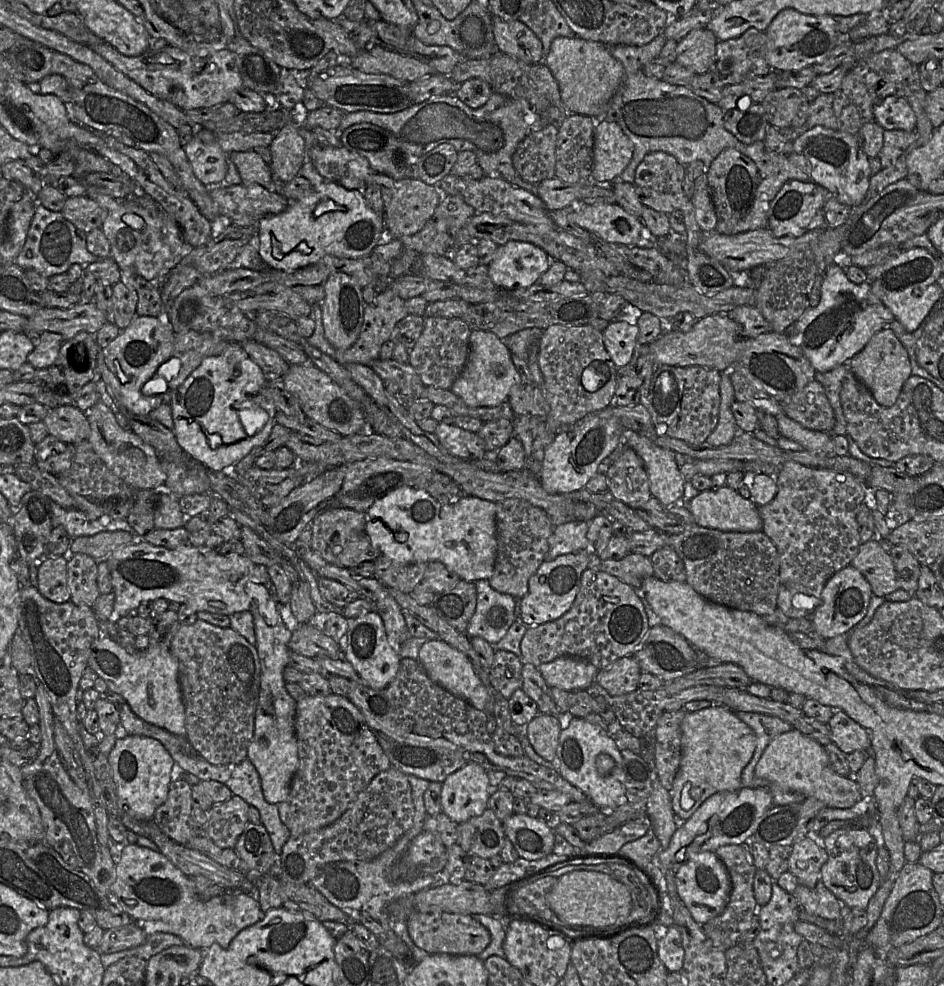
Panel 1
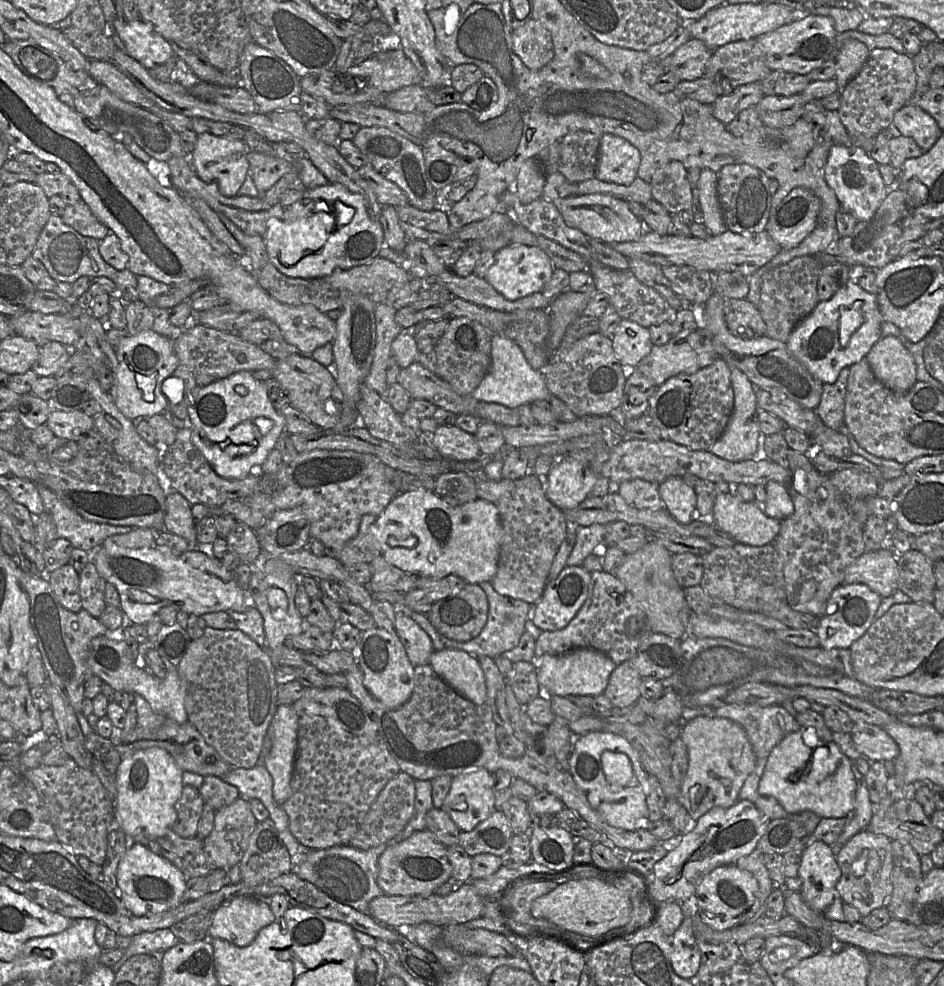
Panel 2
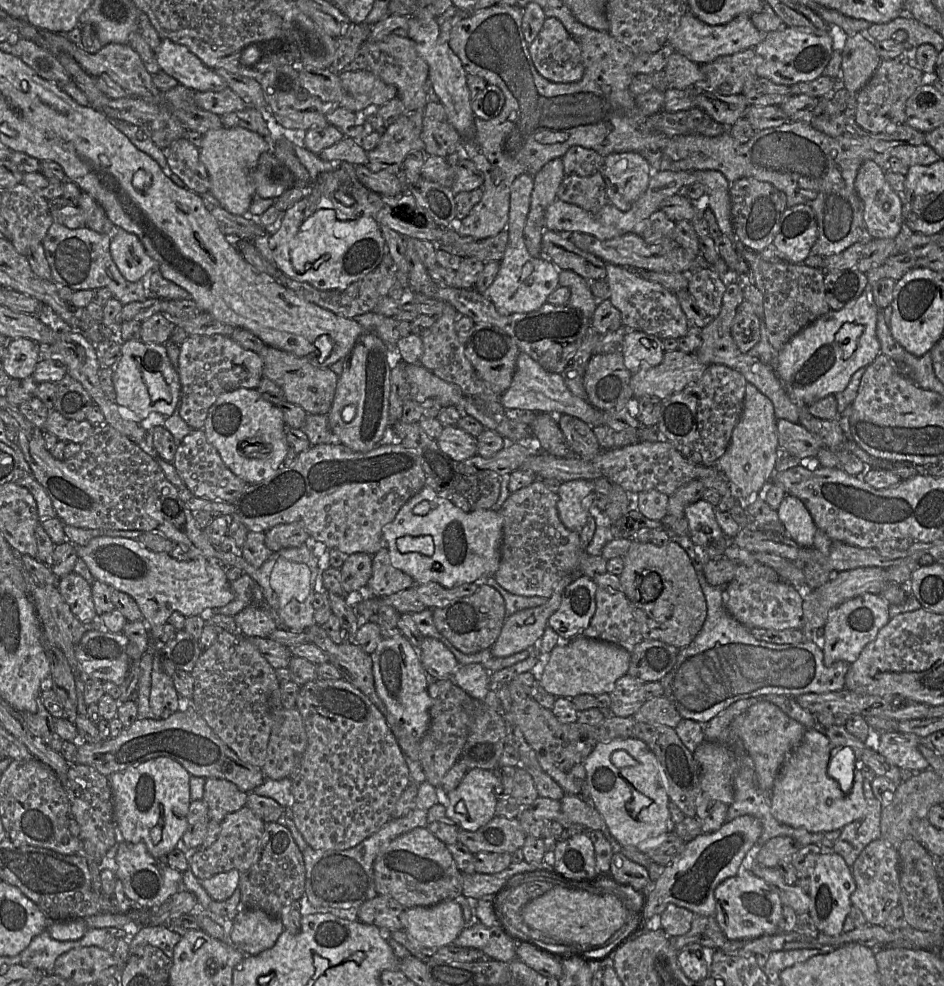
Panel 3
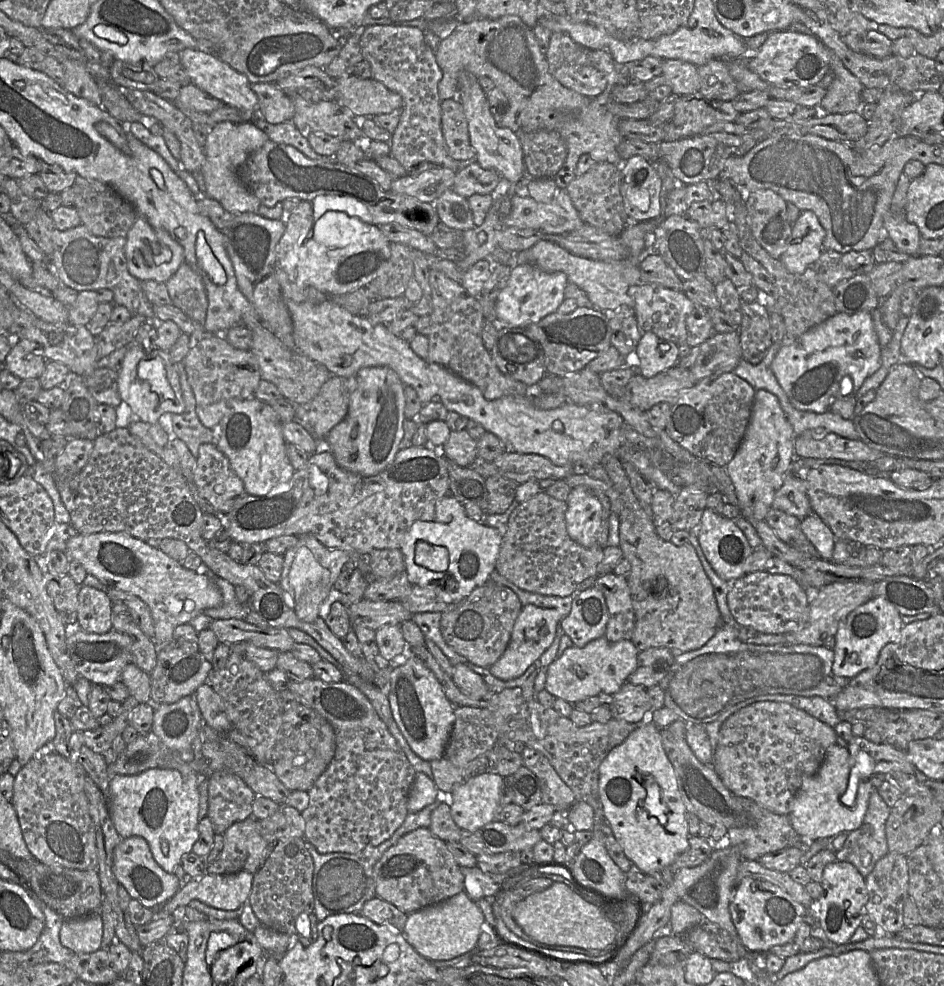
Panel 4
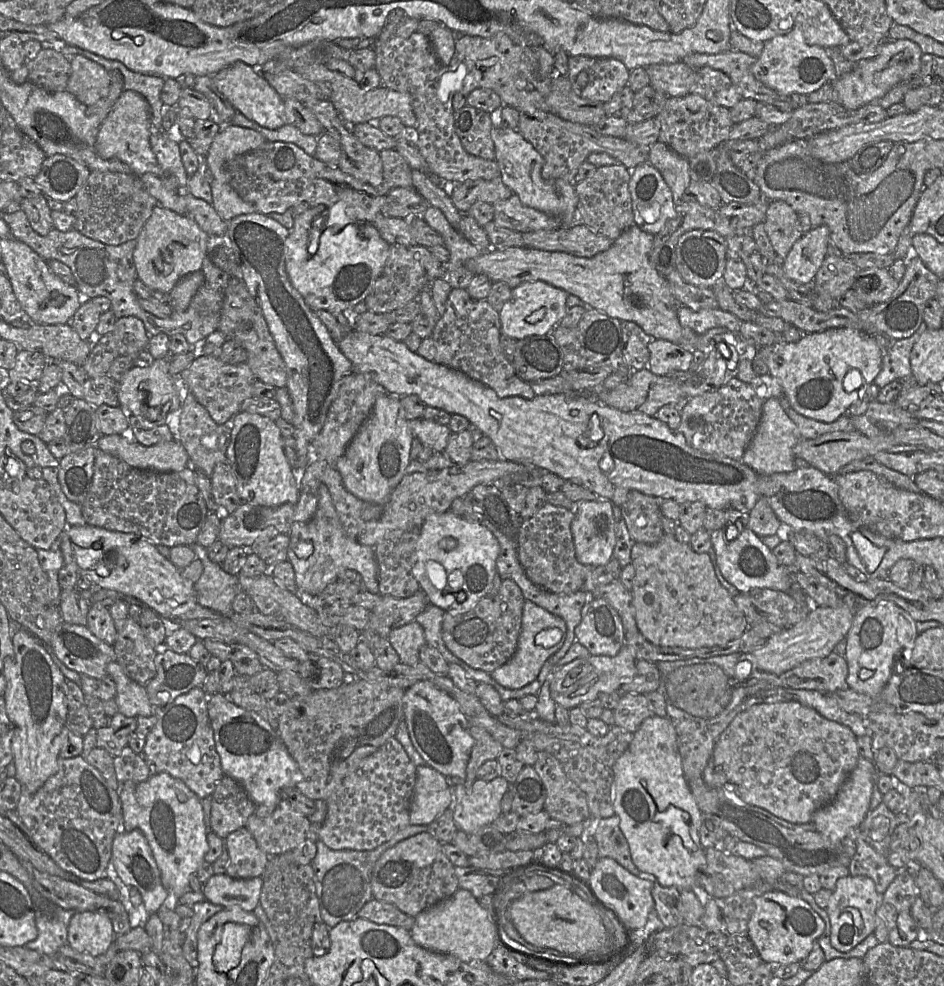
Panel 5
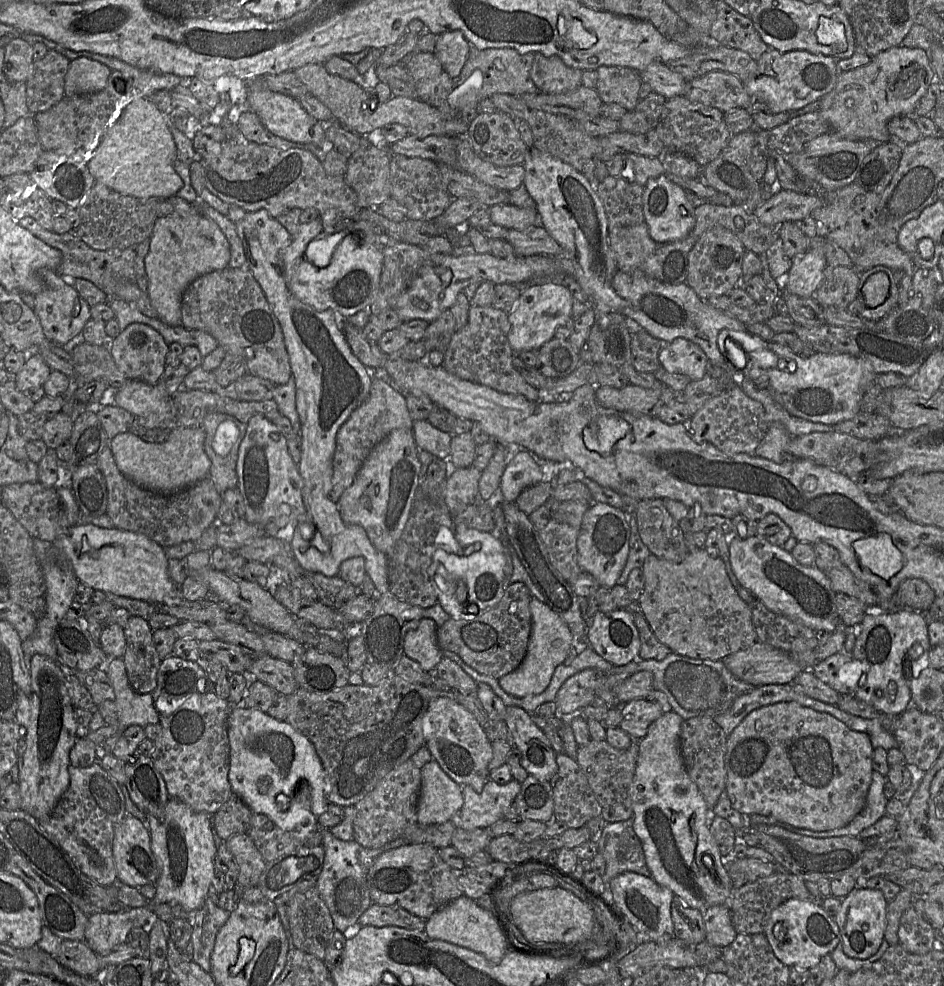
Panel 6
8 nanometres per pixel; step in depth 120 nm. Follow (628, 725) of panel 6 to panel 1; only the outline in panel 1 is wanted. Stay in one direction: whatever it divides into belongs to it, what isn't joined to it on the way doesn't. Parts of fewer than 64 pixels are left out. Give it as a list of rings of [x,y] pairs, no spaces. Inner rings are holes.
[[[627,655],[599,670],[596,684],[613,696],[628,694],[639,688],[641,672],[634,655]]]

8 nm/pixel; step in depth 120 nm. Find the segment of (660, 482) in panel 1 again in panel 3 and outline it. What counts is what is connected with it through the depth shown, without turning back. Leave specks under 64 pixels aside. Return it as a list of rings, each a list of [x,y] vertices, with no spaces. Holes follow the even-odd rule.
[[[701,499],[685,508],[689,537],[695,545],[700,546],[708,554],[709,559],[723,557],[725,548],[729,546],[727,537],[717,523],[716,507]]]

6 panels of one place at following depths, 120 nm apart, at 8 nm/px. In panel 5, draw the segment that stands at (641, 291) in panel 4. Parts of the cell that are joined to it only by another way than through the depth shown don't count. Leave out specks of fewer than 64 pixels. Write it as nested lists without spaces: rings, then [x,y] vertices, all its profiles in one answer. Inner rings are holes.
[[[678,304],[677,315],[683,327],[699,335],[718,327],[738,334],[742,323],[742,320],[737,316],[720,308],[693,310],[685,305]]]

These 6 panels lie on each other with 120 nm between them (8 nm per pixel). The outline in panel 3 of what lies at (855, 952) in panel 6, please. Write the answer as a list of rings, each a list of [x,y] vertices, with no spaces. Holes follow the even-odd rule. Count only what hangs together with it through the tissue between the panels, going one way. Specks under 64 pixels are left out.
[[[823,849],[818,856],[810,881],[808,895],[810,898],[809,915],[812,917],[819,932],[829,936],[843,933],[843,924],[852,908],[851,895],[856,889],[851,867],[843,857],[832,849]]]

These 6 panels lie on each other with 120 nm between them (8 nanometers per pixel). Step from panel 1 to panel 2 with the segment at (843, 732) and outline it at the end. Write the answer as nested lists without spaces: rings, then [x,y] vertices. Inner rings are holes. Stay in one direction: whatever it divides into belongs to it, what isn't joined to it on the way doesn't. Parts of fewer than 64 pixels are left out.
[[[854,721],[851,738],[858,752],[869,761],[894,761],[899,756],[898,744],[883,727]]]

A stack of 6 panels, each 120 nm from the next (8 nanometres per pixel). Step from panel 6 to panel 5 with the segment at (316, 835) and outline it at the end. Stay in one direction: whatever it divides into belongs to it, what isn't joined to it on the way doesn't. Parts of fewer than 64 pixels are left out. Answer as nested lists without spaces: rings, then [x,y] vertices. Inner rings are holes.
[[[281,800],[275,811],[267,818],[258,818],[255,814],[250,816],[246,828],[260,849],[270,857],[292,851],[307,839],[316,839],[315,827],[308,816],[294,809],[288,800]]]

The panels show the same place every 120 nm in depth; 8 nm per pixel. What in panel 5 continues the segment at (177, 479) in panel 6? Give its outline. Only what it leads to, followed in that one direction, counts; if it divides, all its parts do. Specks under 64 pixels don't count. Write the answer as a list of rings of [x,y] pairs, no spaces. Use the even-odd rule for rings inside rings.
[[[131,427],[125,432],[125,436],[102,436],[96,447],[143,470],[178,472],[191,466],[189,455],[179,441],[174,439],[155,446],[143,446],[133,439]]]

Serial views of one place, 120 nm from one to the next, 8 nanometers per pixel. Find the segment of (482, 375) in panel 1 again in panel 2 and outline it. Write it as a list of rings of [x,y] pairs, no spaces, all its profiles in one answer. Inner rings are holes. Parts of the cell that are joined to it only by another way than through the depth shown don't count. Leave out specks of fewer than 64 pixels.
[[[494,334],[491,338],[490,367],[471,397],[479,402],[494,403],[507,408],[529,405],[536,400],[547,401],[550,393],[540,370],[534,370],[527,362],[522,350],[513,341]]]

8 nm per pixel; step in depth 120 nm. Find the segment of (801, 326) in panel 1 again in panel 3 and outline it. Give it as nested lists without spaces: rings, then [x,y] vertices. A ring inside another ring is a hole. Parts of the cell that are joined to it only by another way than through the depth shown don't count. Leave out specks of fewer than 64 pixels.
[[[866,291],[840,310],[830,310],[793,336],[777,354],[777,375],[790,398],[809,405],[842,392],[853,374],[871,364],[881,353],[877,338],[880,309],[872,292]]]

